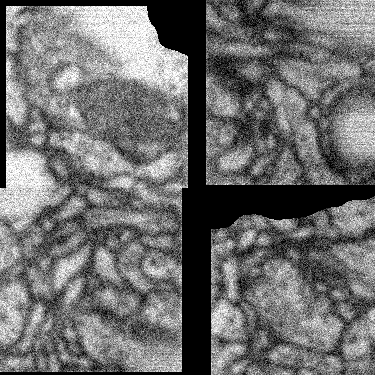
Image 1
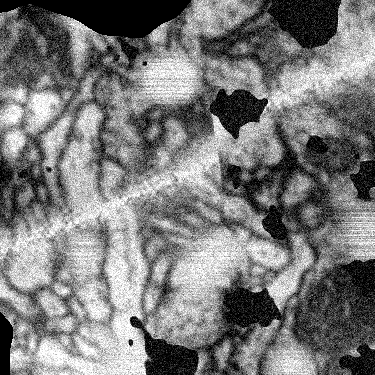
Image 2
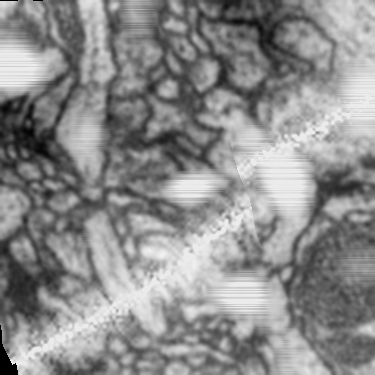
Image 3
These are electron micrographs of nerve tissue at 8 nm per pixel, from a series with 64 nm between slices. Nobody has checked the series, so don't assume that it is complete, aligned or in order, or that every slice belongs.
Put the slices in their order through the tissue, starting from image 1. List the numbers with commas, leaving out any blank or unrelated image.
1, 2, 3

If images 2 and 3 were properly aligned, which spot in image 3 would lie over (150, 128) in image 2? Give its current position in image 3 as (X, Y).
(164, 84)

